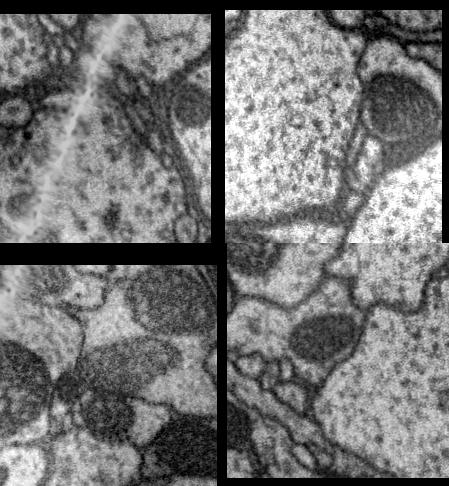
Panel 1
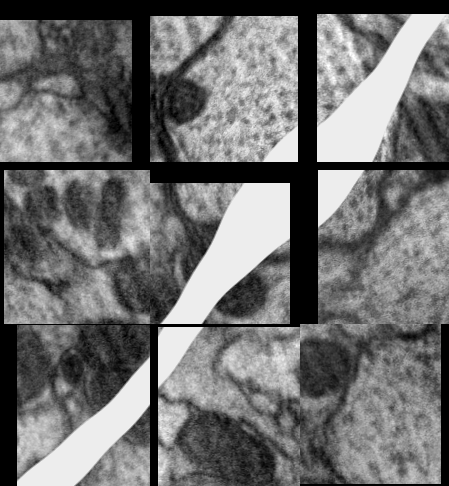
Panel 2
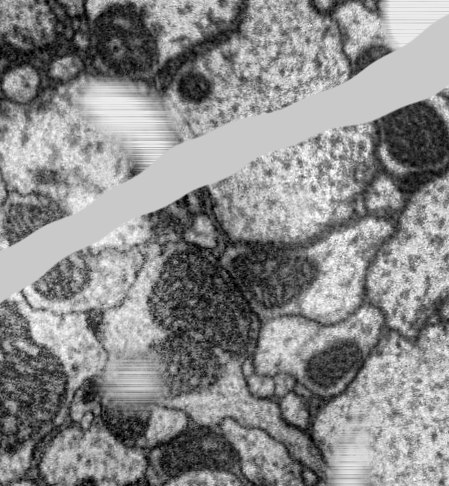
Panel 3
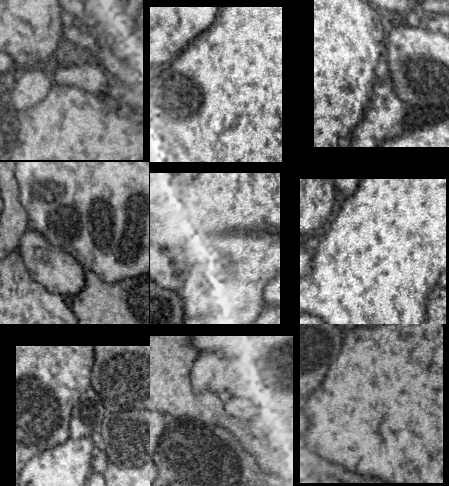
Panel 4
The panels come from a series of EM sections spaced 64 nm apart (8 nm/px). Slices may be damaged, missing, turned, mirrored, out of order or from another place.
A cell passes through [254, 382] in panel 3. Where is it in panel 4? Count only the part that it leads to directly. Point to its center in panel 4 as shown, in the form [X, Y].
[240, 408]

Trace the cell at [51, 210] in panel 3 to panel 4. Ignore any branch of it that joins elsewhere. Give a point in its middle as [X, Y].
[60, 274]

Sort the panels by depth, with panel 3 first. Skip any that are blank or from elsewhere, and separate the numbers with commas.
3, 1, 2, 4

